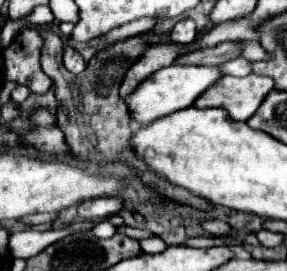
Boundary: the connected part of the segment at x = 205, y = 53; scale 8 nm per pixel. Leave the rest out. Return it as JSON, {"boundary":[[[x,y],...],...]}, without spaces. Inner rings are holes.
{"boundary":[[[222,43],[212,49],[196,49],[178,57],[176,65],[222,65],[234,57],[240,57],[240,47],[236,43]]]}

